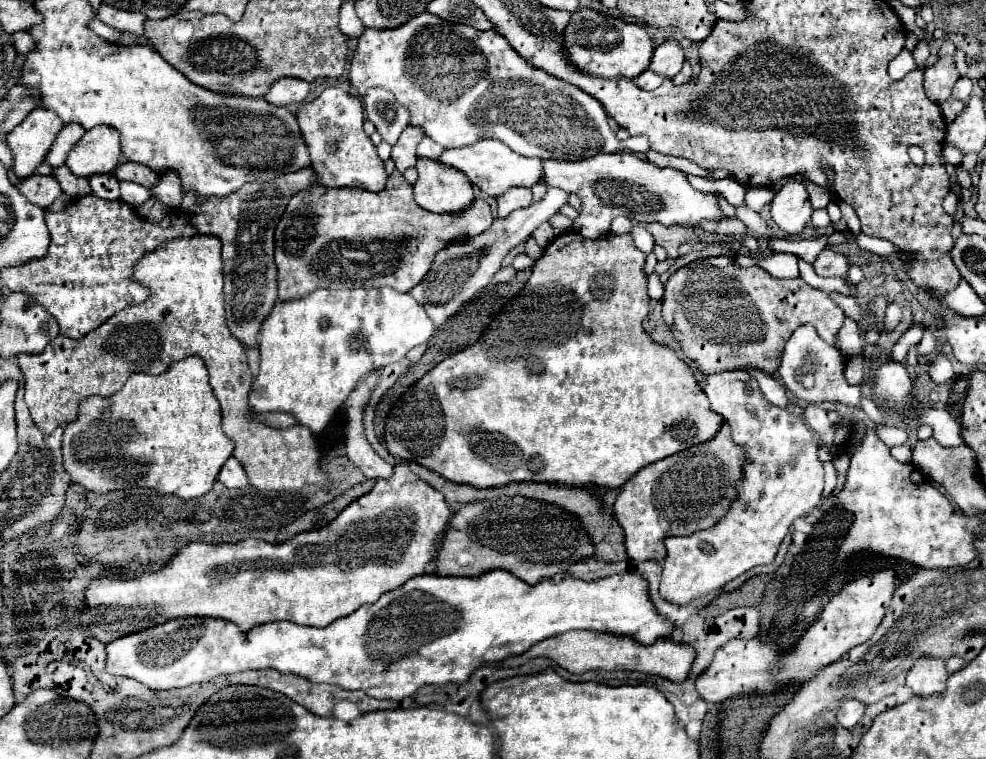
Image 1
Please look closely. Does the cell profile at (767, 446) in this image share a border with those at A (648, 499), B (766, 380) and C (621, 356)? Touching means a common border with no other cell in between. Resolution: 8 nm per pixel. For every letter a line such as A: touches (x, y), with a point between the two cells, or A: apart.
A: touches (731, 501)
B: touches (762, 391)
C: touches (710, 404)

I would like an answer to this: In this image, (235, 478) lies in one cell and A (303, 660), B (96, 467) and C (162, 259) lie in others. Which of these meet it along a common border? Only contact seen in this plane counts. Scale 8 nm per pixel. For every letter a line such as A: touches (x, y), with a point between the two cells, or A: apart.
A: apart
B: touches (221, 467)
C: touches (243, 468)

